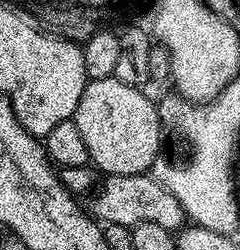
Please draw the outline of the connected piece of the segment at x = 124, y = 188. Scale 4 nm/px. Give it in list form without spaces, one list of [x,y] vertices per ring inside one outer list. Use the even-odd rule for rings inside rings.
[[[154,174],[109,175],[98,184],[89,211],[100,224],[123,225],[129,228],[139,223],[156,223],[161,229],[178,232],[184,226],[185,216],[177,197],[173,197],[165,185],[155,180]]]

